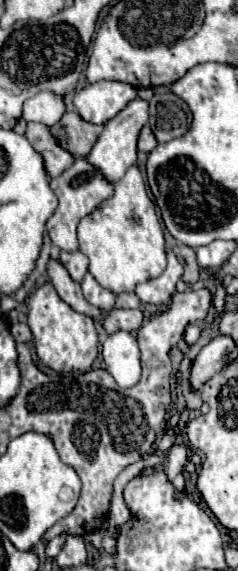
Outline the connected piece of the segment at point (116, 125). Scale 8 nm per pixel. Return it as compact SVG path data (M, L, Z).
M132 100L122 112L118 112L112 120L104 124L104 132L96 140L92 152L86 156L86 160L104 176L108 182L118 182L124 172L136 162L136 140L140 134L140 128L148 122L148 102L146 100Z

